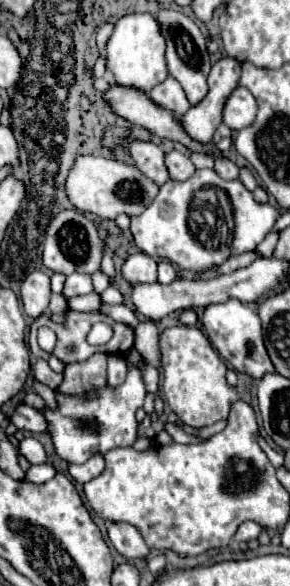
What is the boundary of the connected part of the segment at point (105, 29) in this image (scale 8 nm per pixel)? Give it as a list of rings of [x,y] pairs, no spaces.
[[[105,22],[105,24],[101,24],[97,28],[97,46],[99,46],[99,50],[103,50],[103,46],[107,44],[111,32],[113,32],[113,24],[111,22]]]

